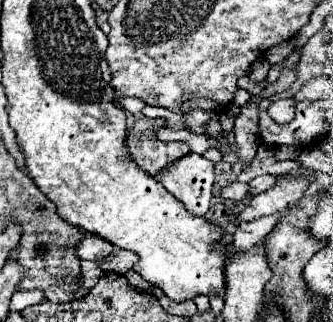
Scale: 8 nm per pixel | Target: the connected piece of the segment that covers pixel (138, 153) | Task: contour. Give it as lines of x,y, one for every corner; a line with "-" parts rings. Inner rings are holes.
141,118
133,130
127,136
127,148
133,158
133,162
149,172
151,176
159,172
165,164
185,156
189,152
185,142
159,142
155,136
155,130
159,126
167,126
165,120
151,120
151,118

